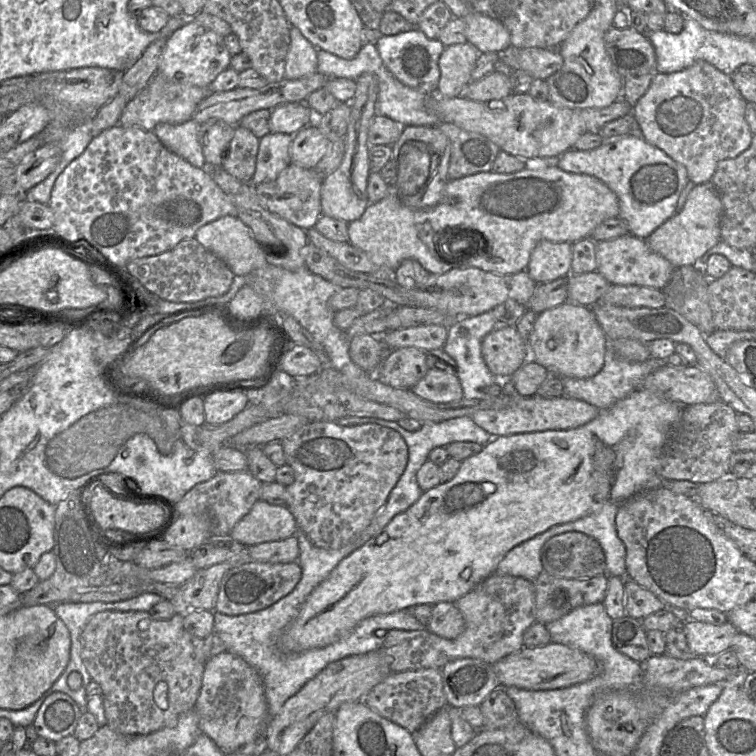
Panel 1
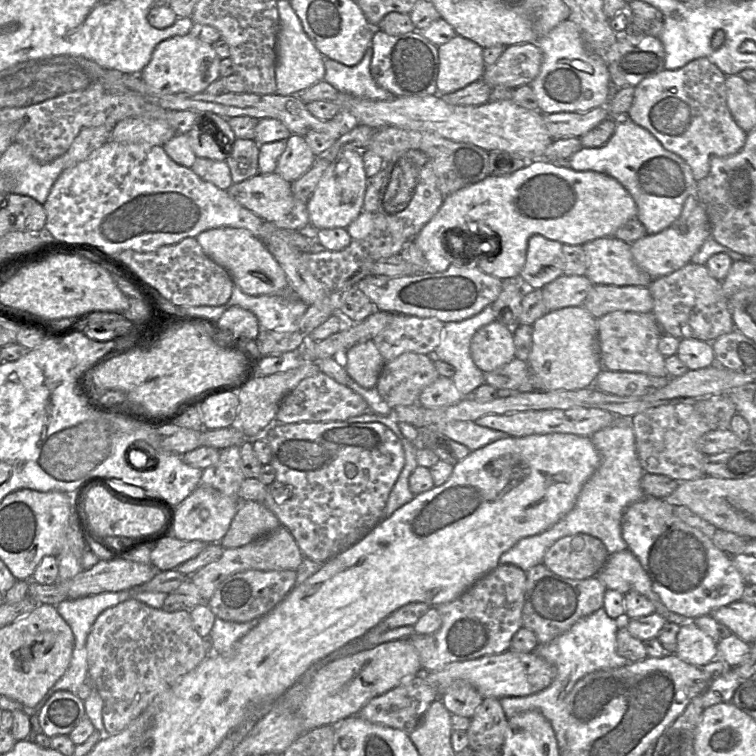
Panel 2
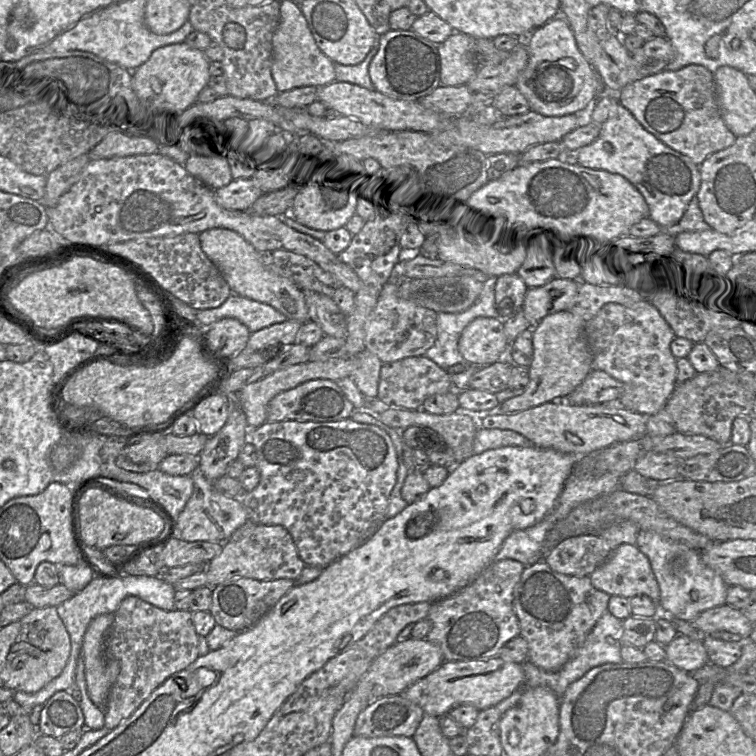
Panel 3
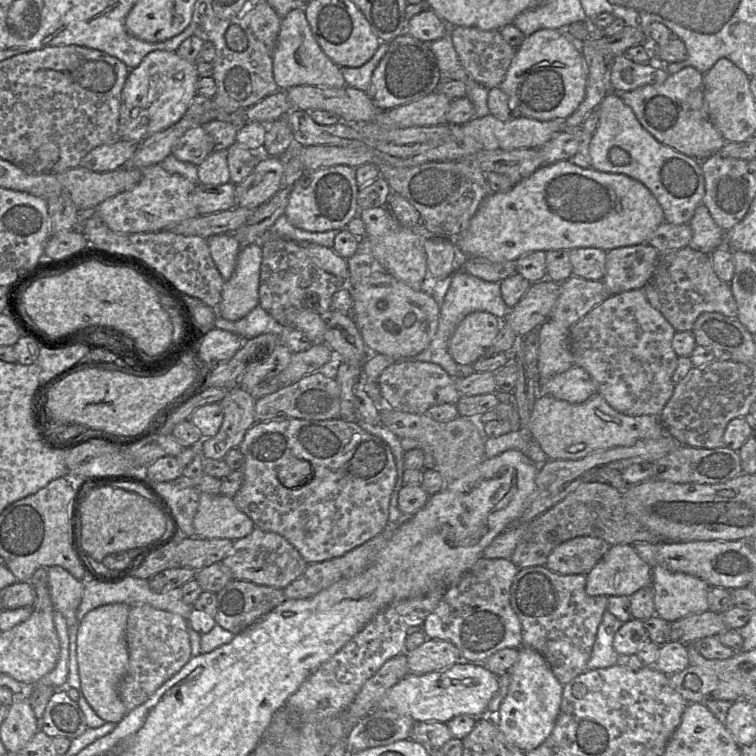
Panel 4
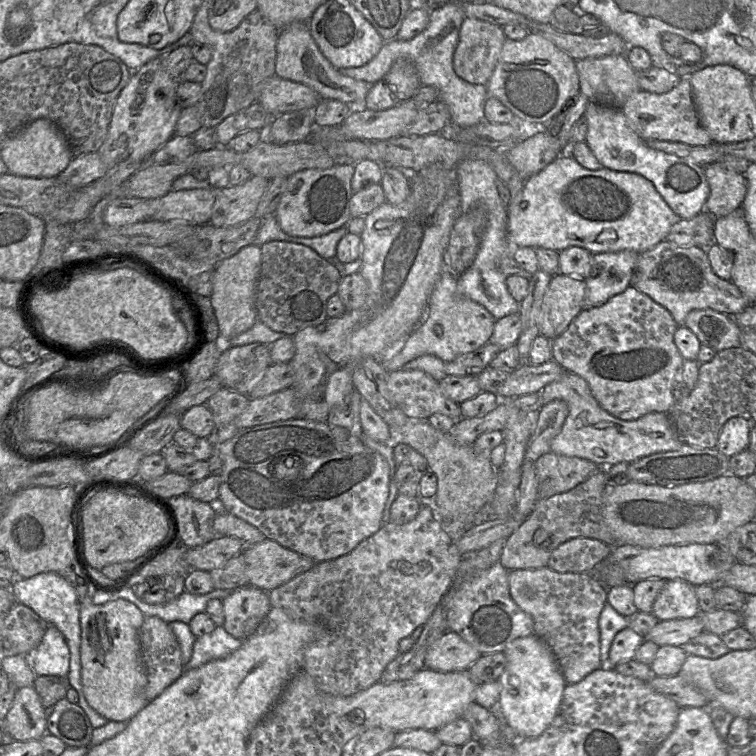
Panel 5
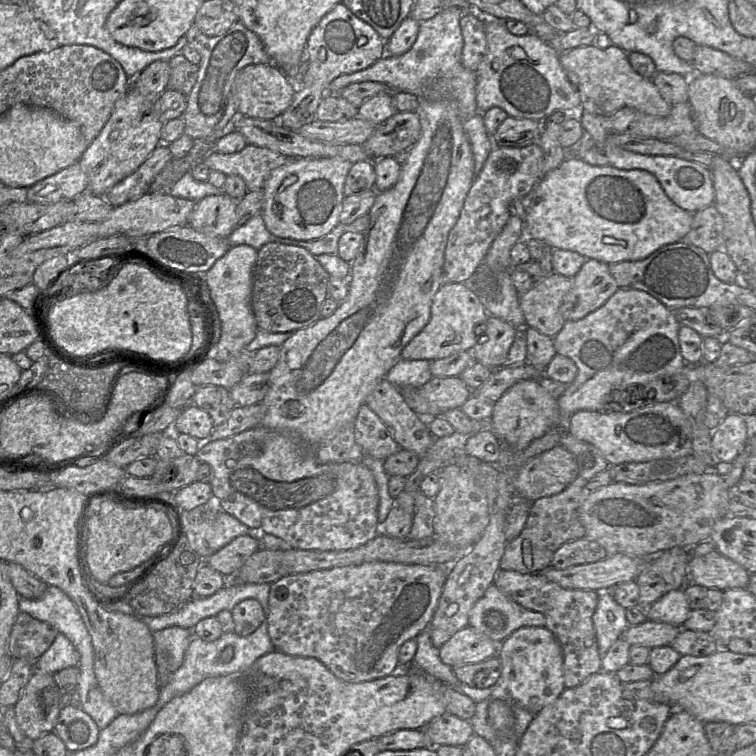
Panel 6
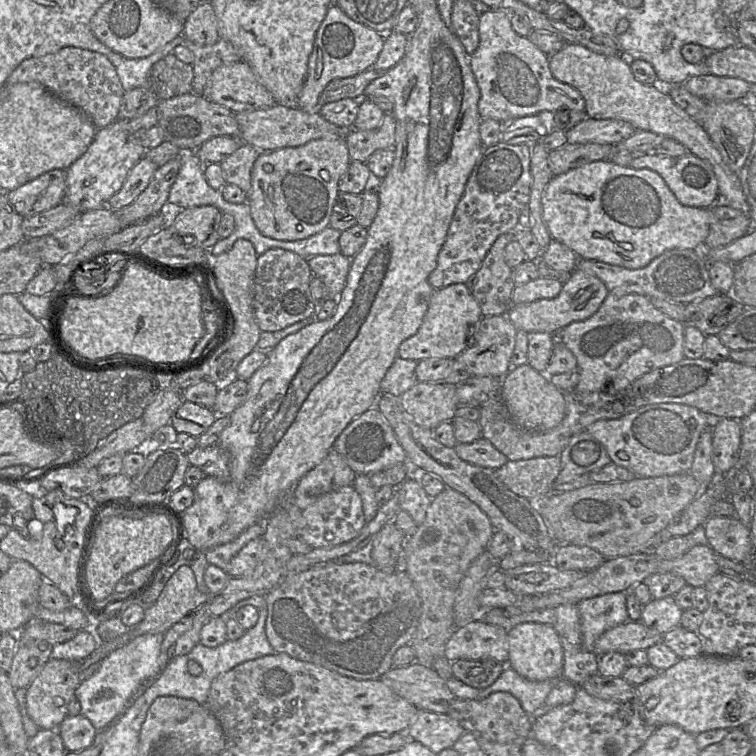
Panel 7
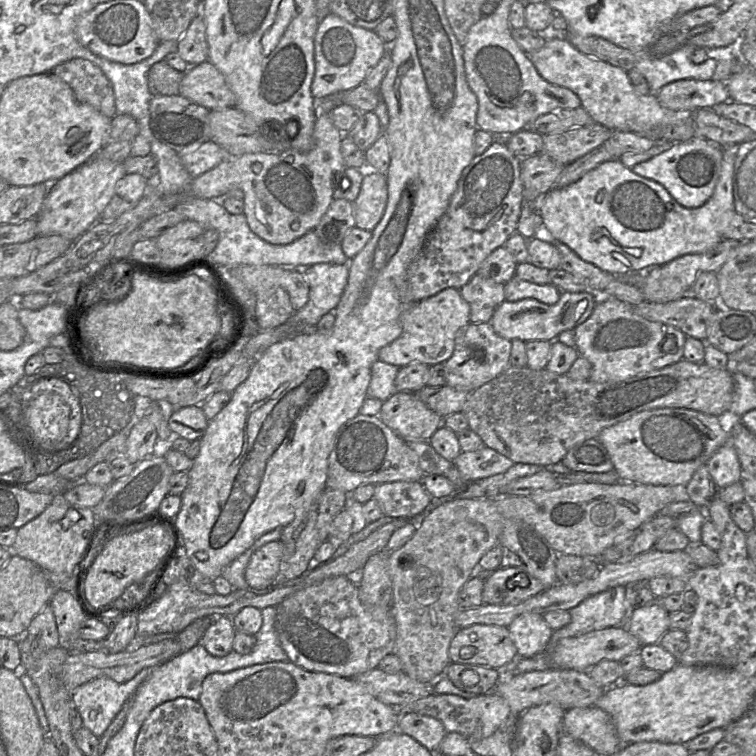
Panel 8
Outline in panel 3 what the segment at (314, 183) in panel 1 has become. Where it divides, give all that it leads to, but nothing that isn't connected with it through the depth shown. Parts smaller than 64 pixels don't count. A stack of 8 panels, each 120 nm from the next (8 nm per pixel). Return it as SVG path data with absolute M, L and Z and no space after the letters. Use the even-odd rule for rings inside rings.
M253 178L233 180L229 185L214 191L217 204L231 211L247 211L264 193Z

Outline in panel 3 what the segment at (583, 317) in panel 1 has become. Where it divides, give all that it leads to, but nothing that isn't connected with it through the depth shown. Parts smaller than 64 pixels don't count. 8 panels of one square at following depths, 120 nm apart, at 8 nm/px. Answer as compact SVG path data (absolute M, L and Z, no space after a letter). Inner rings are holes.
M569 310L549 314L532 327L533 359L529 384L522 392L501 403L502 413L517 413L547 402L566 400L593 370L593 355L585 335L585 321Z

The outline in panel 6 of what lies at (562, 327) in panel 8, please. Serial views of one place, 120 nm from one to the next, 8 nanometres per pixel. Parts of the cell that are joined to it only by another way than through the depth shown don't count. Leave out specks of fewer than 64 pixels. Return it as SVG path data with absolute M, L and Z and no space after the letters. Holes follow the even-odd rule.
M586 259L573 277L572 288L564 298L562 316L565 321L582 319L600 308L618 289L609 264Z

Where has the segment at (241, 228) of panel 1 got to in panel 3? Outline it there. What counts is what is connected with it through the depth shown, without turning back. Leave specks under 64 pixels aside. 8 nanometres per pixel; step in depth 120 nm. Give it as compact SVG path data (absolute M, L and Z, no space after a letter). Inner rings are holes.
M213 228L200 233L199 240L201 249L219 269L231 293L269 304L284 314L287 320L300 323L310 321L303 291L288 278L271 270L267 265L266 256L256 250L239 233L224 228Z

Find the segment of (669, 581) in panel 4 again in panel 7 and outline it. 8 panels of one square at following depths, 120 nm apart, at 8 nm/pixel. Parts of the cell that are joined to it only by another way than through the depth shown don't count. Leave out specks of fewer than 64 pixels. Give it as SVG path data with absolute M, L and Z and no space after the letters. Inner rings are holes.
M674 596L652 598L644 605L639 621L664 634L680 625L682 614L683 610L677 605Z

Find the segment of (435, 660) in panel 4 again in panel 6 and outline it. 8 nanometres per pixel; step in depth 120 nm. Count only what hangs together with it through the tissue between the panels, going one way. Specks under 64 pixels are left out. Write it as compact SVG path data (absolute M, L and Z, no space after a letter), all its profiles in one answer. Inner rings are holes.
M466 627L439 648L441 661L452 669L483 662L498 656L499 644L484 634Z

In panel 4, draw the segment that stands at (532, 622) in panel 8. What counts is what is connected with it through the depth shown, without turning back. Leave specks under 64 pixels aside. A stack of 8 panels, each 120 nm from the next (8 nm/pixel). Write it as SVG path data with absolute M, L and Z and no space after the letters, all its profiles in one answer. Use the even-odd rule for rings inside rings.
M521 646L518 651L518 659L509 670L510 684L507 695L495 716L496 725L505 738L523 752L527 752L539 747L551 734L561 709L563 685L539 652L526 646Z

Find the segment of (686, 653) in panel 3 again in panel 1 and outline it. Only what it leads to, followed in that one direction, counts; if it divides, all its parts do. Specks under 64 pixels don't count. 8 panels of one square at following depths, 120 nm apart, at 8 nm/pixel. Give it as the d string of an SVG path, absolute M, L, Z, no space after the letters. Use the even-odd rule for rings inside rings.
M689 619L685 625L685 634L691 651L697 657L714 658L729 649L737 633L737 628L726 621L721 625Z

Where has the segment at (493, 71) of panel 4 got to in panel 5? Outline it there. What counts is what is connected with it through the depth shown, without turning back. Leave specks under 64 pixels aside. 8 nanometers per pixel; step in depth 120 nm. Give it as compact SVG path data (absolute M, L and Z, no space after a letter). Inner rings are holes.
M465 17L453 57L455 73L469 83L487 85L505 40L502 27Z

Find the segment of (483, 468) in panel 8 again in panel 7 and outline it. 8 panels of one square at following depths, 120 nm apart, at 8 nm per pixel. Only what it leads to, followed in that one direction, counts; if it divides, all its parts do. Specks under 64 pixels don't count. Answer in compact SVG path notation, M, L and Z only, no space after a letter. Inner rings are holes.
M480 437L472 443L458 443L455 447L457 455L473 465L499 469L508 460L489 440Z

